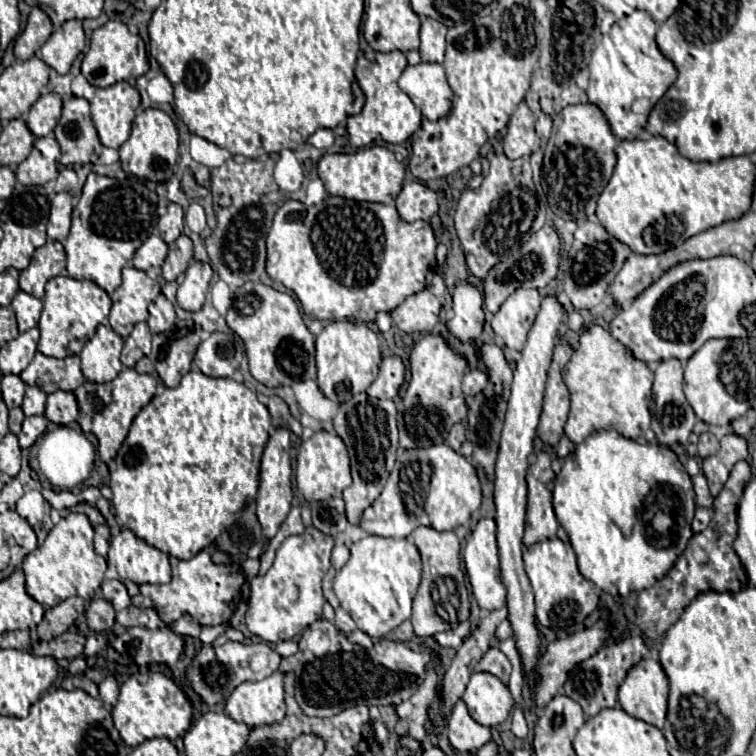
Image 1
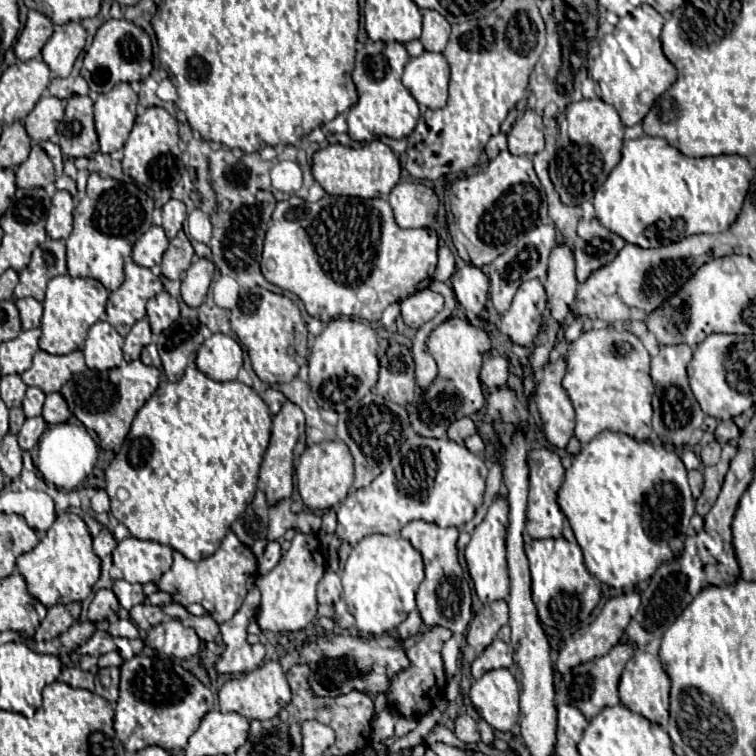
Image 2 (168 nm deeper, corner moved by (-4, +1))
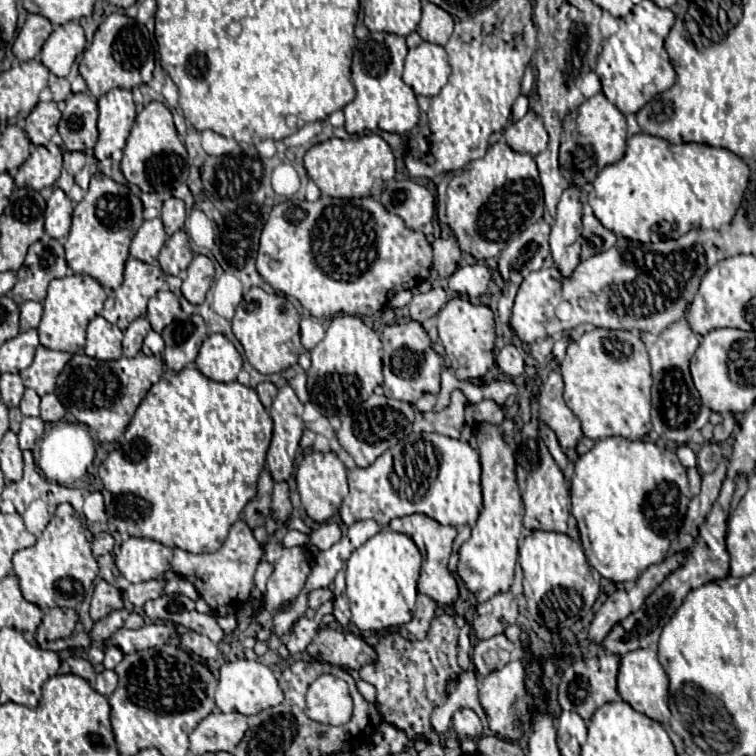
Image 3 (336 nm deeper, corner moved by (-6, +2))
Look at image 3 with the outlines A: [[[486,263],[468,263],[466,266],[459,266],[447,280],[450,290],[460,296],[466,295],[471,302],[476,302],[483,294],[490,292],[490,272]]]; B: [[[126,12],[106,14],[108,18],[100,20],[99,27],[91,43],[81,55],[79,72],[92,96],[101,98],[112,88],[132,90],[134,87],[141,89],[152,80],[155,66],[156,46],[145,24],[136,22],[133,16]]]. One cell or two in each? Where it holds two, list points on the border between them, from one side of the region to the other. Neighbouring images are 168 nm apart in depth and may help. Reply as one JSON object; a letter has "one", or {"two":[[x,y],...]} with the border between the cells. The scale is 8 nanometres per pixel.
{"A":"one","B":"one"}

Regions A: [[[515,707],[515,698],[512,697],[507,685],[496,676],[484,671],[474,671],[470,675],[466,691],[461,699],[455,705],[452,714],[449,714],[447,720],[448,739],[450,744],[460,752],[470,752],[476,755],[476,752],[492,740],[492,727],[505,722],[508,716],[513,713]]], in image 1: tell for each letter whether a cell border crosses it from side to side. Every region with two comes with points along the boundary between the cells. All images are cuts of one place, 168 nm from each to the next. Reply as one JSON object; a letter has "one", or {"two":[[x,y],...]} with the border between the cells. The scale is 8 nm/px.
{"A":{"two":[[461,699],[470,715],[490,728]]}}

